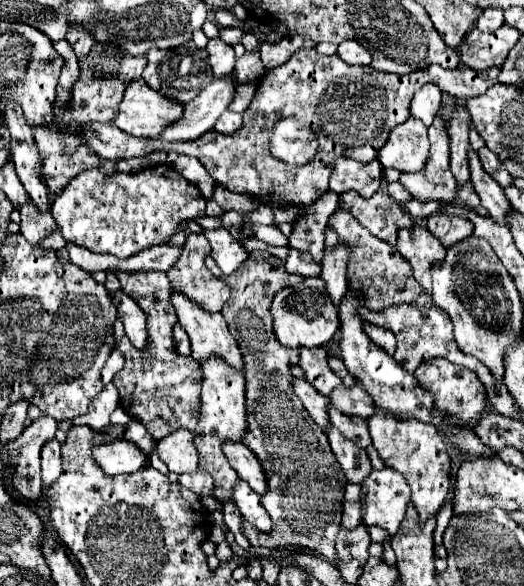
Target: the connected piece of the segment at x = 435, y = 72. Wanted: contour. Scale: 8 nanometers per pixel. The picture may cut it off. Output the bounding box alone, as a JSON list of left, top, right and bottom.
[80,51,500,207]

